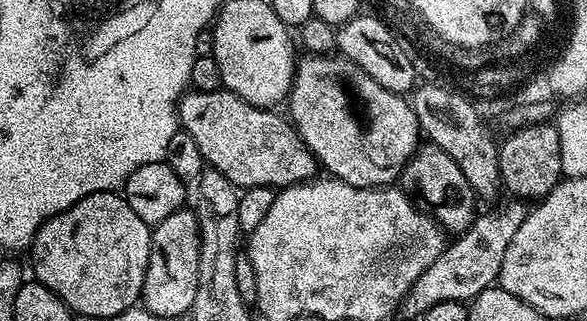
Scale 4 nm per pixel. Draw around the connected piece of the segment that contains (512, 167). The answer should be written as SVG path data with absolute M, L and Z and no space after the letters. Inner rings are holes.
M540 123L538 125L525 125L509 133L509 137L501 141L499 145L499 176L504 190L511 192L510 196L515 199L542 199L557 187L564 176L561 165L561 143L558 141L558 131L551 123Z

